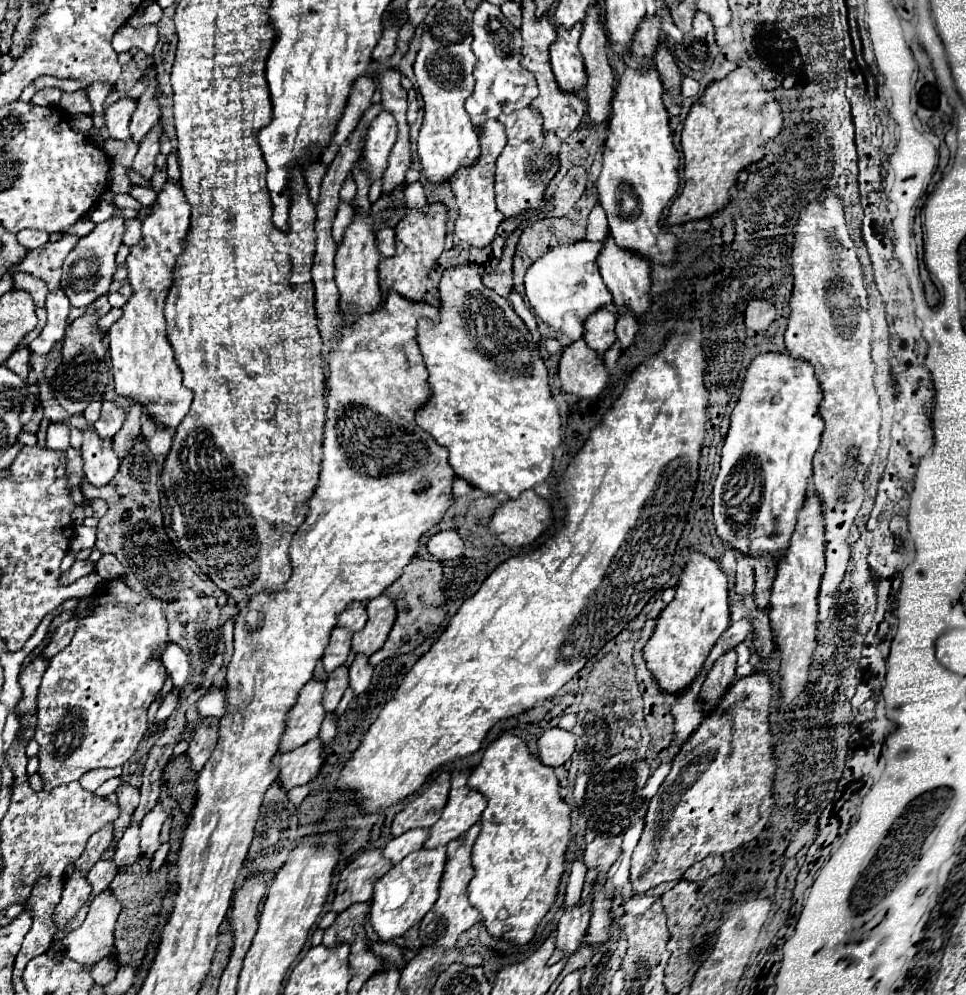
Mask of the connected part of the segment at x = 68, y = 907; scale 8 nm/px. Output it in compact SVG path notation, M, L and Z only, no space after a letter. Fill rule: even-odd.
M75 867L73 873L65 881L65 887L61 893L61 903L55 909L57 929L61 929L77 913L77 909L87 901L89 893L91 893L91 883L87 881L85 873Z

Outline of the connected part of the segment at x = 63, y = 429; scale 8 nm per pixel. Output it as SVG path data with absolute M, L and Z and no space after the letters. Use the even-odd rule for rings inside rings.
M49 423L47 427L47 447L55 451L67 451L69 447L69 429L65 423Z

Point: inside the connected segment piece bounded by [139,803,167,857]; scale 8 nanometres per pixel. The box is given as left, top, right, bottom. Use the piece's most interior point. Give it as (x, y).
(150, 826)

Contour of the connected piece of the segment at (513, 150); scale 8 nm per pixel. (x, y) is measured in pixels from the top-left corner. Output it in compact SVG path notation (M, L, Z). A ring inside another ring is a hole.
M529 105L521 111L515 111L511 115L501 115L499 121L505 125L507 133L507 145L499 155L497 169L495 169L495 191L497 191L497 209L505 217L519 215L527 209L537 209L539 201L543 197L543 191L549 183L549 179L557 173L559 169L559 149L557 149L557 139L549 143L549 139L543 133L543 121L541 115Z

